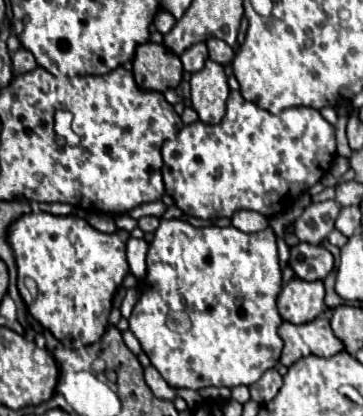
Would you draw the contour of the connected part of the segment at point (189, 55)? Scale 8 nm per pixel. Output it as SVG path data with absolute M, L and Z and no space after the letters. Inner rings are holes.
M197 43L197 45L189 47L189 49L181 55L183 69L189 71L189 73L195 73L195 71L203 69L205 59L207 59L207 45L205 45L205 43Z

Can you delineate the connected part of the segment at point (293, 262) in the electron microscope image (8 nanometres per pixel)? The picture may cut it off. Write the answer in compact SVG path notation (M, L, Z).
M301 241L289 249L289 265L303 281L323 281L333 269L333 255L323 245Z

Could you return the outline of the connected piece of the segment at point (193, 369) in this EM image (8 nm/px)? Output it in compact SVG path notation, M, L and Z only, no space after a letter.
M161 219L159 229L155 231L155 239L149 245L147 253L147 275L143 277L141 283L141 295L137 305L133 307L131 319L129 319L129 329L131 333L139 339L141 349L147 353L151 359L151 365L161 373L161 377L169 383L169 387L175 389L203 389L203 387L237 387L237 385L253 385L267 369L273 369L279 361L283 341L277 335L279 325L283 319L279 317L277 311L277 295L281 291L281 269L279 269L279 257L277 257L277 243L273 229L267 227L259 233L243 233L235 227L193 227L187 221L181 219Z

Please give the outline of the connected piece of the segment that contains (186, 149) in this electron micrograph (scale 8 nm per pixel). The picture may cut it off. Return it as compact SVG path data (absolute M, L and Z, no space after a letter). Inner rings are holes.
M231 91L227 99L227 113L221 123L213 127L201 121L185 125L173 141L167 141L163 145L161 153L165 157L161 173L167 185L167 193L175 199L177 207L193 217L217 219L231 217L239 209L251 209L265 217L281 213L283 209L287 209L291 199L299 197L301 191L307 191L323 177L337 151L335 129L321 117L317 109L291 107L281 111L279 115L271 115L269 111L259 109L255 103L243 99L239 91Z

